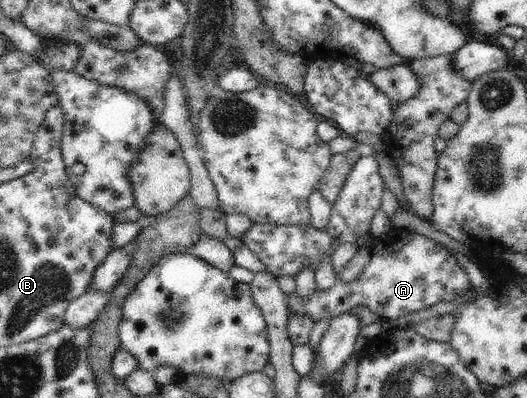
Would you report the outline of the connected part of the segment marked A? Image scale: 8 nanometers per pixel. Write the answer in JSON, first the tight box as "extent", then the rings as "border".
{"extent":[287,228,471,322],"border":[[[390,228],[386,233],[373,239],[369,264],[364,268],[363,274],[353,284],[346,285],[337,280],[336,285],[326,293],[315,293],[308,301],[303,301],[297,293],[291,293],[287,302],[291,313],[308,314],[314,322],[325,317],[336,317],[347,313],[349,309],[357,306],[367,307],[379,316],[383,322],[396,321],[401,317],[418,313],[423,309],[431,308],[439,303],[456,300],[471,287],[467,270],[459,265],[453,254],[432,238],[416,232],[401,228]]]}

